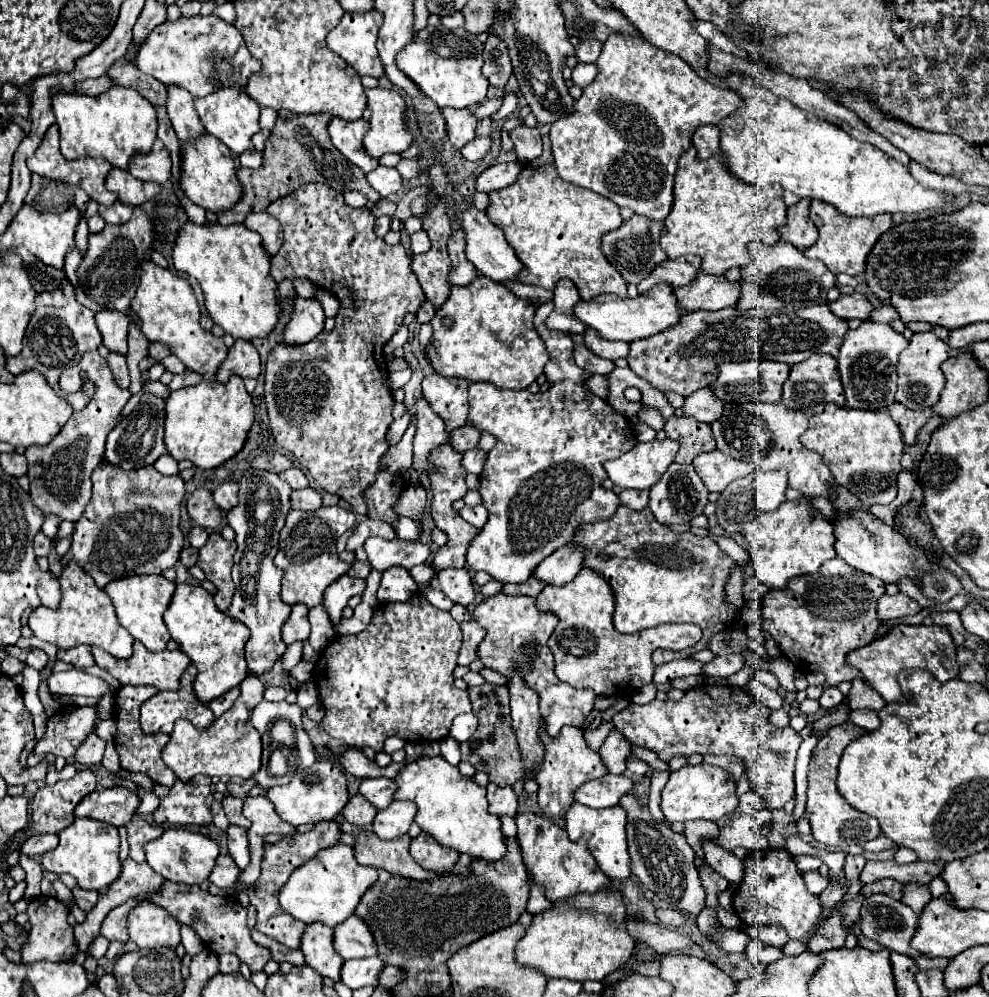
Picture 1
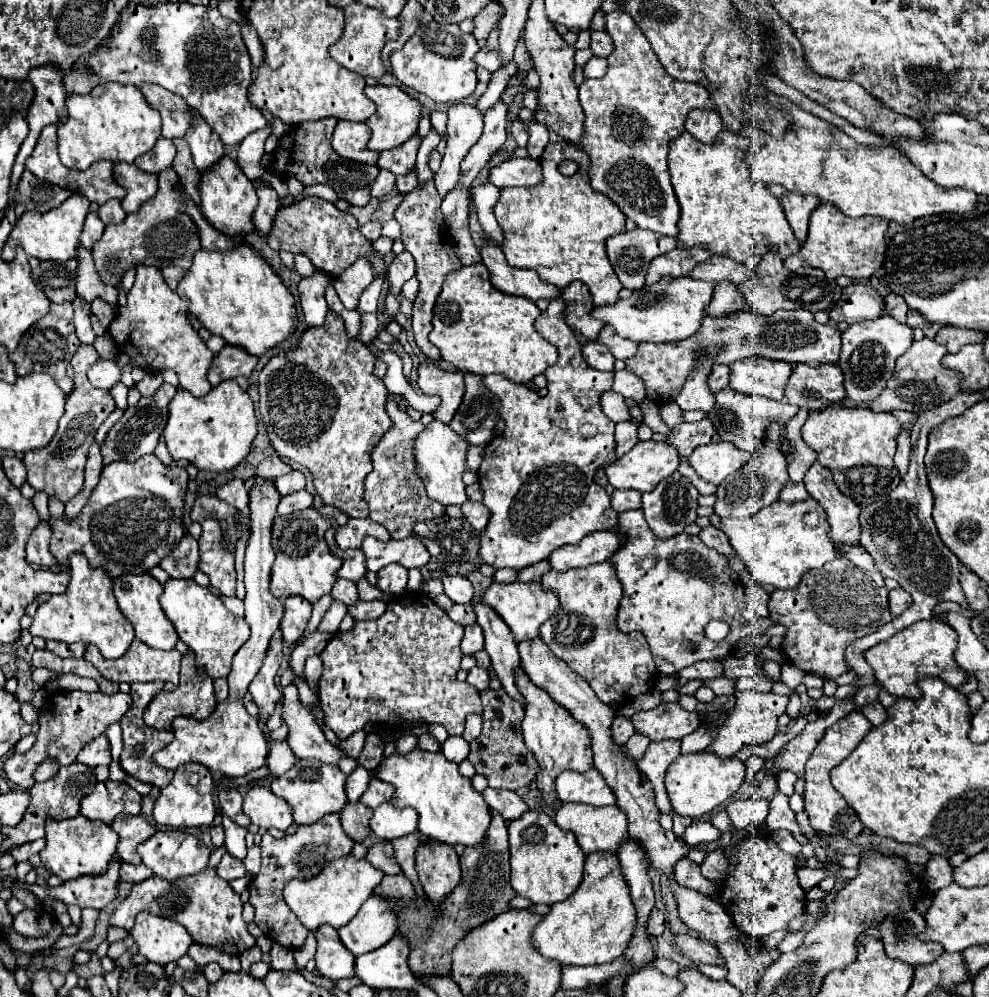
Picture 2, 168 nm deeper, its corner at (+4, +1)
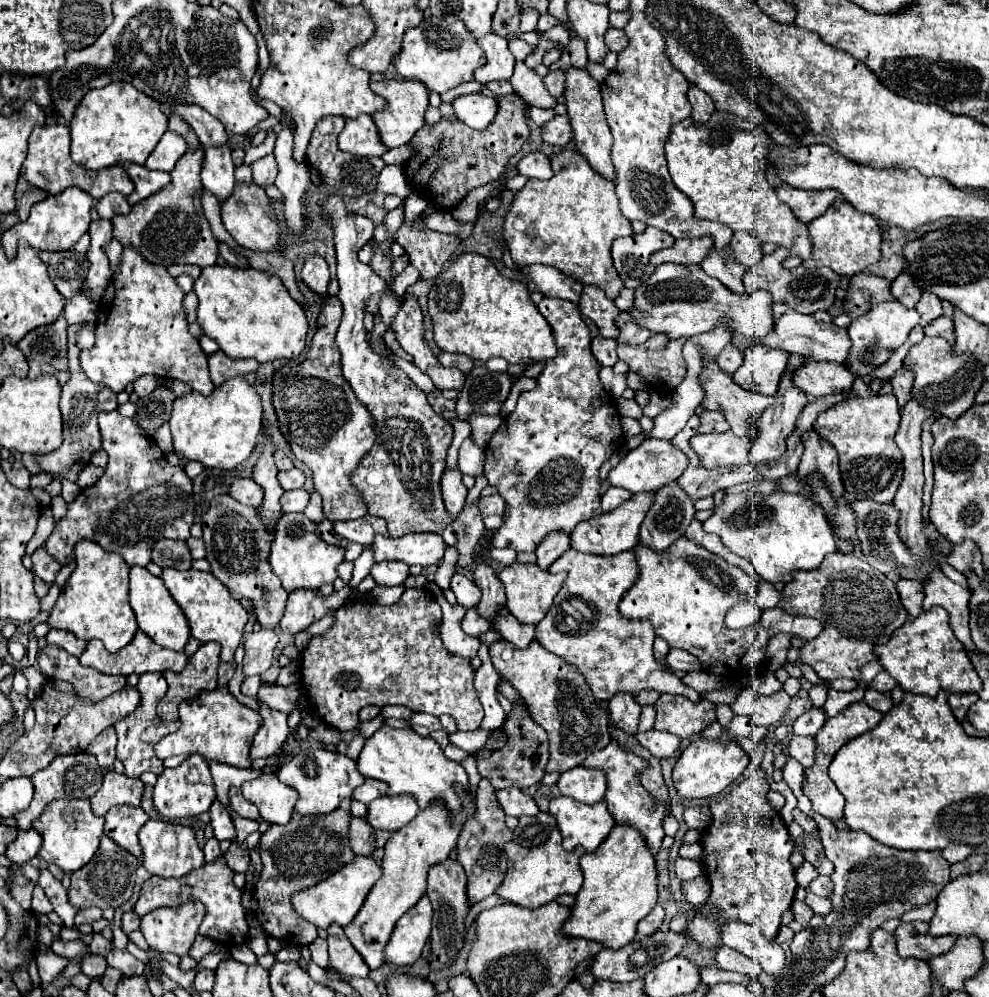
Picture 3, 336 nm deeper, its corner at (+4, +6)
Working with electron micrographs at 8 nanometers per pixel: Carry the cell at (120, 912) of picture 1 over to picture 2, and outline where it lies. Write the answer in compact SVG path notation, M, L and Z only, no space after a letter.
M204 869L200 871L200 875L184 877L172 883L156 875L152 875L150 879L142 883L136 883L126 895L126 899L110 915L110 925L130 931L140 911L148 911L158 917L174 919L188 929L188 933L192 935L196 943L216 947L228 955L240 955L256 945L256 939L248 933L248 927L242 919L240 895L234 893L228 881L220 879L214 869Z

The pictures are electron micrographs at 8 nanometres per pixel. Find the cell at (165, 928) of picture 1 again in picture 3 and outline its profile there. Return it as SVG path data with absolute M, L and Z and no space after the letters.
M186 902L176 908L158 908L142 918L140 930L150 948L184 956L194 944L204 916L206 910L200 902Z

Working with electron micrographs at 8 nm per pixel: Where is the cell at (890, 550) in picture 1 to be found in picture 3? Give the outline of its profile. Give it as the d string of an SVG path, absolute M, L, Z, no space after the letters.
M816 430L804 432L800 436L800 440L804 444L804 454L802 454L798 472L802 476L806 476L814 470L820 470L824 476L824 482L828 484L832 494L842 496L844 488L842 488L842 480L840 480L840 472L838 472L838 454L836 454L834 446L830 446L830 442L822 440Z

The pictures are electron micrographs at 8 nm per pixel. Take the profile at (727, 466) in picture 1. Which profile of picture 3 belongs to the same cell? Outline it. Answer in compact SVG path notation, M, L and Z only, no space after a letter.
M732 432L696 434L694 438L690 438L690 444L700 456L704 468L750 462L750 442L746 438L734 436Z

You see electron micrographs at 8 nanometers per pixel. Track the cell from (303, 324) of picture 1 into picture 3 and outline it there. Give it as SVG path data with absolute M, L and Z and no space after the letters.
M312 254L306 258L304 268L302 268L302 280L320 296L326 296L326 288L330 282L330 272L328 264L320 254Z

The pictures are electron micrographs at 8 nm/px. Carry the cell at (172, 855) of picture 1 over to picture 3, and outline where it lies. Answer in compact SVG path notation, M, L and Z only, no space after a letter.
M150 820L140 828L140 846L144 852L144 868L150 874L162 876L162 878L180 878L200 866L204 866L204 854L196 842L194 830L182 824L172 824L164 820Z

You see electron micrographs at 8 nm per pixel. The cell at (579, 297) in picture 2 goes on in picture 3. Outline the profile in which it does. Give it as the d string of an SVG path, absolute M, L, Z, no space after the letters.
M584 286L580 296L580 312L598 326L604 338L618 338L616 314L620 314L620 310L612 300L606 298L600 288Z

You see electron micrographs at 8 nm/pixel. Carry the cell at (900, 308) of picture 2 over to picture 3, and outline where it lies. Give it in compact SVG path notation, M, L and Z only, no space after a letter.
M904 270L894 282L892 282L892 294L898 302L902 302L908 308L914 308L916 302L922 296L922 288L916 286L918 282L912 278L912 274L908 270Z

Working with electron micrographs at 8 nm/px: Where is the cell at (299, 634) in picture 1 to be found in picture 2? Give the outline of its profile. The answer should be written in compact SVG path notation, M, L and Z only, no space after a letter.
M292 597L284 601L284 617L280 623L280 631L286 643L296 643L304 629L308 627L310 621L310 613L312 613L312 605L306 599L300 597Z

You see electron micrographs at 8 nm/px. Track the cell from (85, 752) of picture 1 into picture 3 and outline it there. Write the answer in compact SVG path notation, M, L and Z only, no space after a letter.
M110 726L100 736L96 736L96 740L86 748L86 752L94 754L98 758L98 762L100 762L100 766L106 768L106 766L110 766L116 760L114 748L116 748L116 732Z

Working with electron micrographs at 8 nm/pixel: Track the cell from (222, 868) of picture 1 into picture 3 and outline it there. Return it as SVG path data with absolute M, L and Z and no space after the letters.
M232 842L232 846L228 848L228 852L224 854L226 864L234 870L234 872L246 872L250 866L250 856L246 850L242 850L238 846L238 842Z

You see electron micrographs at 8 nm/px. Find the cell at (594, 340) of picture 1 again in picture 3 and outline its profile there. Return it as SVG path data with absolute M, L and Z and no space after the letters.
M626 310L626 312L620 312L616 324L618 324L618 328L620 328L618 342L642 344L642 342L646 342L646 340L652 336L652 332L650 332L648 328L640 326L640 324L632 318L632 314L628 314L628 310Z

